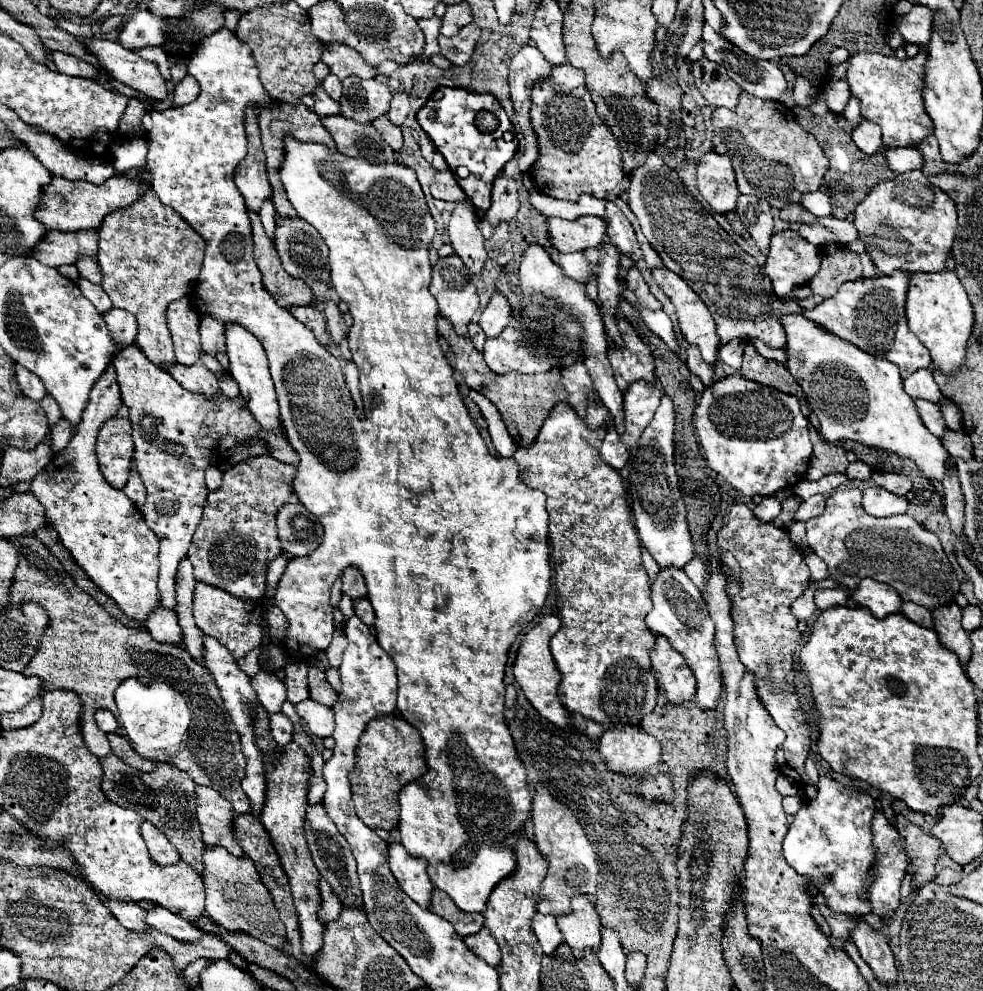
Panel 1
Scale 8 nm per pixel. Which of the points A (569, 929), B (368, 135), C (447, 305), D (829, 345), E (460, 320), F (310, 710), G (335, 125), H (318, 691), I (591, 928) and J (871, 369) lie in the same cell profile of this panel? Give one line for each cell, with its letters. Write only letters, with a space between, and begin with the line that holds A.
A I
B G
C E
D J
F
H

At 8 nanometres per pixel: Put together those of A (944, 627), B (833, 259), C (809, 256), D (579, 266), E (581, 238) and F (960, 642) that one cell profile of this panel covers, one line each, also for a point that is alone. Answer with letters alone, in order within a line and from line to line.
A F
B
C
D
E

